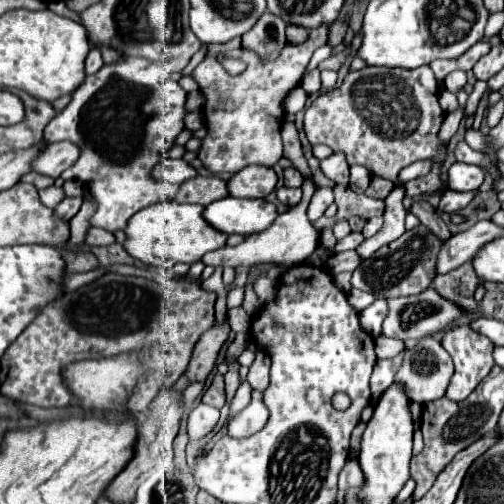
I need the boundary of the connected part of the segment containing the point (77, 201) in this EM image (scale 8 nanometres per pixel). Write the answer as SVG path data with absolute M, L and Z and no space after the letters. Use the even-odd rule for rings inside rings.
M66 197L54 211L58 217L64 217L68 221L70 217L74 217L78 213L80 205L82 205L82 197Z

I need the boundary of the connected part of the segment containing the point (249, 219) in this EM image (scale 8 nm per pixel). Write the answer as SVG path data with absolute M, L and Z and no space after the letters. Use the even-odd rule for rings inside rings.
M218 199L204 207L202 217L218 231L252 235L268 229L276 219L276 205L264 199Z

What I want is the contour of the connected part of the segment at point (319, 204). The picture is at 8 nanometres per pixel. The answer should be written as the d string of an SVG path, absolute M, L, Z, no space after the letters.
M318 187L312 201L310 201L310 207L308 207L308 219L314 221L318 219L328 205L334 203L334 193L332 193L332 187Z

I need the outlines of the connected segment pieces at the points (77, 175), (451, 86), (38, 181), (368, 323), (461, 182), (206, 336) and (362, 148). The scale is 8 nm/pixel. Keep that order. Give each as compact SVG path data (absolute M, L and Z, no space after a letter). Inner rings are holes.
M124 55L116 63L104 65L98 73L88 75L84 83L72 93L70 103L60 111L44 131L46 141L72 141L80 147L82 155L80 159L66 169L60 177L66 179L78 179L88 185L90 195L98 203L96 213L92 215L90 223L94 227L102 227L108 231L118 231L124 229L128 219L154 203L160 201L172 201L176 195L176 185L162 183L150 175L150 171L164 159L164 153L174 145L174 139L178 133L184 129L184 109L186 103L186 91L172 81L170 71L166 71L160 63L142 59L142 57L132 57Z
M452 71L446 79L444 79L444 85L448 91L456 93L462 85L466 85L466 71Z
M28 173L22 177L24 183L32 183L36 189L44 189L44 187L50 187L54 185L54 179L52 177L46 177L46 175L40 175L40 173Z
M376 299L372 305L368 305L364 311L360 311L360 325L366 333L372 337L378 337L382 333L382 321L388 315L388 303L386 299Z
M454 163L448 171L448 187L454 191L476 191L484 183L484 171L476 165Z
M228 319L218 325L214 323L208 331L202 333L200 341L196 343L194 347L194 355L190 359L190 367L186 369L188 377L190 377L190 383L194 381L202 381L210 375L210 371L214 369L216 365L216 359L218 359L218 353L222 349L222 345L226 343L230 335L230 325L228 325Z
M364 67L350 71L340 87L322 93L304 117L304 133L312 145L324 143L334 151L344 151L350 165L364 165L372 175L382 175L394 185L404 185L406 197L422 197L444 191L440 165L446 159L446 147L438 133L446 113L438 105L438 83L430 67L392 69ZM414 161L432 161L428 175L400 181L398 173Z

